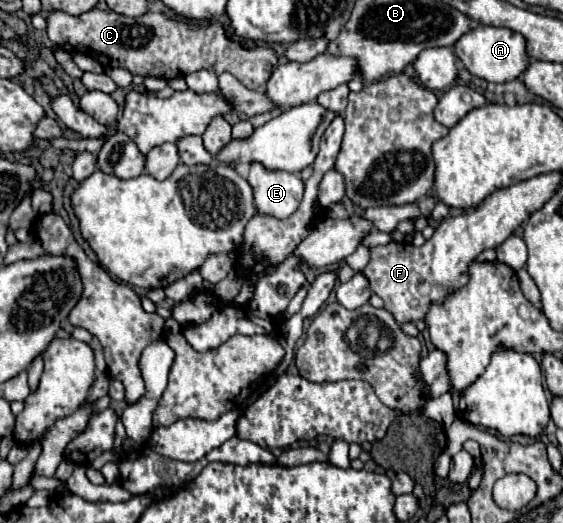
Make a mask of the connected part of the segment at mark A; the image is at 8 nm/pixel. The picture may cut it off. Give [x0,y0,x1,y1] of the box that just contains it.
[454,26,530,82]

